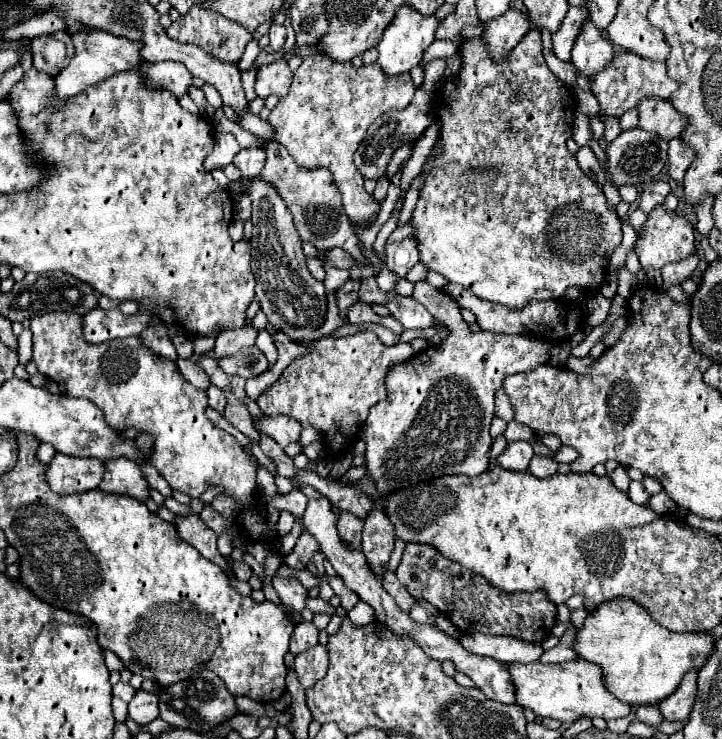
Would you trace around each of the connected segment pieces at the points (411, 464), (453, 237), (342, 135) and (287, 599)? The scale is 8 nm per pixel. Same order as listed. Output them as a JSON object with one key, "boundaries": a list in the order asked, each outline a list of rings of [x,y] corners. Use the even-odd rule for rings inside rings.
{"boundaries":[[[[416,281],[412,297],[422,303],[434,319],[448,325],[450,335],[440,345],[430,345],[422,353],[416,353],[410,363],[402,363],[388,371],[388,397],[370,409],[368,419],[360,427],[360,439],[368,445],[366,469],[378,491],[374,507],[366,515],[362,553],[378,581],[384,579],[396,541],[394,525],[384,509],[386,497],[410,483],[442,475],[476,477],[486,471],[492,445],[488,431],[494,417],[496,389],[502,387],[506,375],[532,371],[548,363],[550,349],[554,347],[554,343],[536,341],[526,335],[472,333],[470,325],[460,315],[458,303],[428,281]]],[[[532,27],[532,31],[528,31],[522,39],[520,45],[516,45],[512,49],[510,59],[502,61],[502,63],[494,63],[490,59],[490,55],[486,55],[484,49],[484,41],[480,37],[470,37],[466,39],[466,43],[462,45],[462,69],[458,73],[456,79],[446,81],[434,95],[434,111],[436,115],[440,115],[440,143],[442,143],[442,151],[436,151],[436,161],[432,171],[426,175],[426,183],[420,189],[420,197],[416,203],[416,209],[412,213],[412,225],[416,227],[416,239],[420,241],[420,261],[430,269],[436,271],[440,275],[444,275],[450,283],[456,283],[464,289],[468,289],[472,295],[504,305],[508,309],[524,309],[528,303],[532,301],[546,301],[546,299],[560,299],[568,287],[580,287],[586,291],[600,291],[602,283],[604,283],[604,263],[606,257],[614,253],[614,249],[620,245],[622,241],[622,229],[620,229],[620,217],[616,215],[614,209],[610,209],[606,195],[602,193],[602,187],[598,187],[598,183],[586,175],[576,157],[566,149],[566,139],[572,135],[572,121],[574,119],[574,111],[576,111],[576,99],[574,95],[570,95],[570,91],[566,89],[566,85],[548,69],[544,55],[542,55],[542,41],[540,41],[540,31],[536,31],[536,27]],[[472,167],[476,169],[488,169],[488,171],[480,171],[474,173]]],[[[314,53],[314,55],[304,57],[302,65],[294,71],[294,81],[292,81],[288,95],[280,97],[278,105],[270,113],[268,121],[276,129],[274,139],[280,141],[288,149],[288,153],[300,167],[304,167],[304,169],[320,169],[322,167],[332,173],[334,183],[344,197],[344,211],[350,217],[350,221],[372,225],[378,217],[380,203],[370,193],[366,193],[366,189],[362,185],[364,177],[356,169],[352,155],[356,153],[358,143],[364,139],[364,135],[366,135],[368,127],[374,123],[374,119],[386,111],[408,107],[414,93],[416,93],[416,85],[408,73],[396,75],[392,79],[384,79],[384,73],[380,71],[380,67],[376,67],[376,63],[352,67],[352,63],[348,63],[348,61],[338,63],[338,61],[330,59],[326,53]]],[[[272,579],[272,585],[280,597],[280,603],[286,607],[292,607],[294,611],[302,611],[306,607],[306,599],[308,599],[308,591],[300,585],[300,581],[296,579]]]]}

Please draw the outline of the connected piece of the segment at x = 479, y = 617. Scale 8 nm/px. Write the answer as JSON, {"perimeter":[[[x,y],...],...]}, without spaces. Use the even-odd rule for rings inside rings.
{"perimeter":[[[408,543],[406,545],[402,563],[396,569],[396,577],[408,589],[408,593],[414,595],[414,599],[424,599],[424,601],[432,603],[460,631],[470,633],[470,635],[472,633],[510,635],[510,637],[522,639],[522,641],[542,643],[552,633],[552,627],[556,625],[556,605],[548,597],[544,597],[542,591],[536,591],[536,593],[504,593],[504,591],[498,591],[484,577],[480,577],[478,573],[474,573],[470,569],[464,569],[460,563],[444,557],[440,551],[436,551],[432,545],[426,545],[426,543]]]}

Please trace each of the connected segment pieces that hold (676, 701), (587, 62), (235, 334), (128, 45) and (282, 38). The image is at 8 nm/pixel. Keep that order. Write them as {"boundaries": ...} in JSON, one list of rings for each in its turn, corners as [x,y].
{"boundaries":[[[[690,671],[682,679],[678,691],[672,693],[668,699],[664,699],[658,709],[664,715],[664,719],[686,723],[688,715],[692,711],[694,699],[696,699],[696,671]]],[[[592,21],[584,23],[574,49],[572,49],[572,63],[580,71],[582,77],[592,81],[600,71],[608,69],[614,59],[614,47],[612,43],[592,27]]],[[[240,327],[240,329],[222,331],[216,337],[216,343],[214,343],[214,349],[212,349],[214,359],[222,359],[226,355],[232,355],[232,353],[244,349],[244,347],[252,347],[256,335],[258,335],[258,331],[254,327]]],[[[80,29],[80,31],[70,33],[70,39],[74,43],[74,57],[54,77],[54,97],[56,99],[68,99],[114,73],[132,69],[136,63],[142,61],[140,59],[140,43],[132,43],[126,37],[118,37],[118,35],[112,35],[102,29]]],[[[272,23],[268,35],[270,35],[270,49],[280,51],[284,47],[284,43],[286,43],[286,27]]]]}

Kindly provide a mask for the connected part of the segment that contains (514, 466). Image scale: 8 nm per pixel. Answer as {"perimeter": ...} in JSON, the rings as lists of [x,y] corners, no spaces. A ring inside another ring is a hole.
{"perimeter":[[[512,441],[498,457],[498,463],[508,471],[526,471],[532,457],[534,457],[534,451],[528,441]]]}

